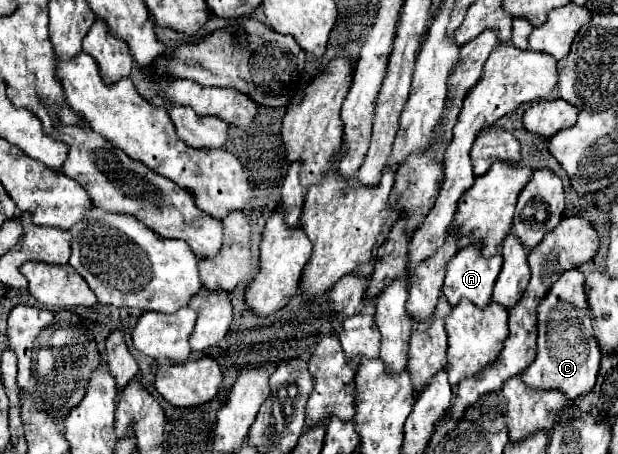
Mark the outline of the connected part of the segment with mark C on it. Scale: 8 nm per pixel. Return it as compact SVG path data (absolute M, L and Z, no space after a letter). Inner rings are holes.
M568 270L558 278L558 282L538 306L536 360L520 374L520 378L532 390L560 390L570 400L574 400L594 388L600 358L602 354L598 342L594 340L592 322L588 318L584 276L578 270Z

